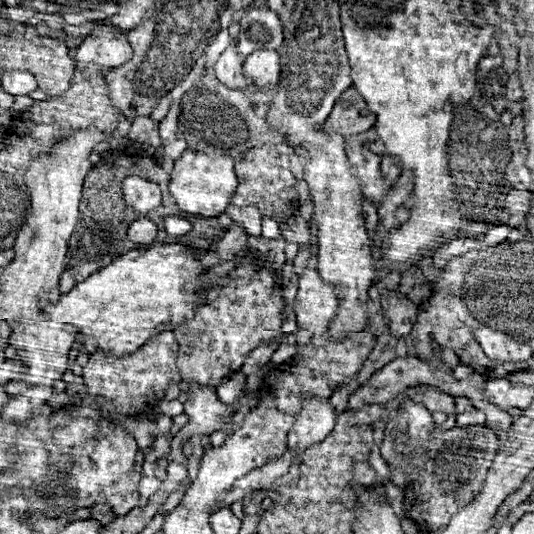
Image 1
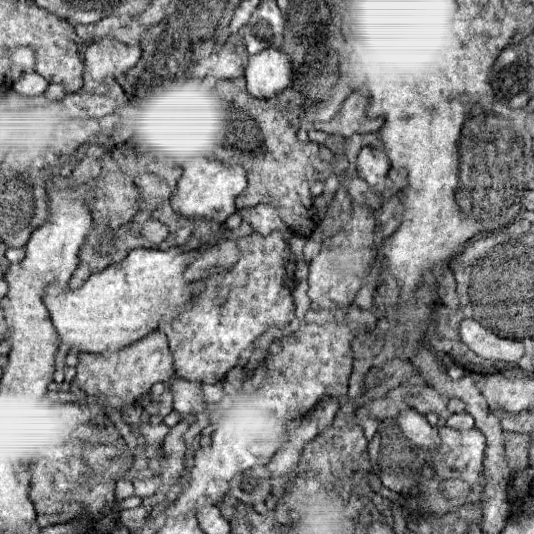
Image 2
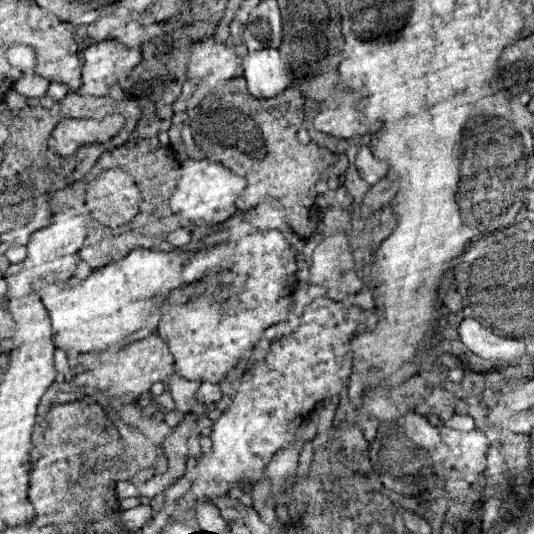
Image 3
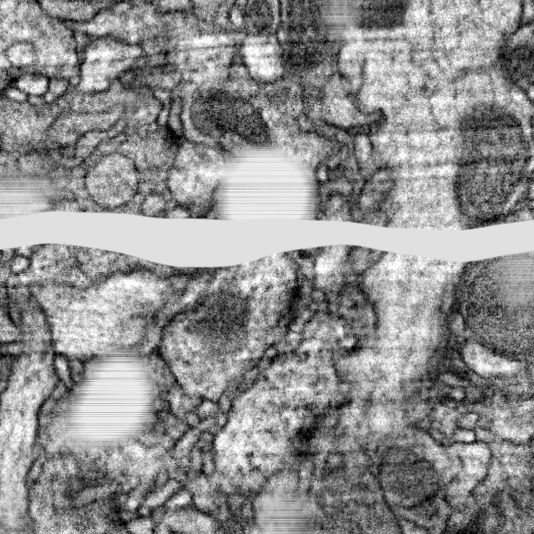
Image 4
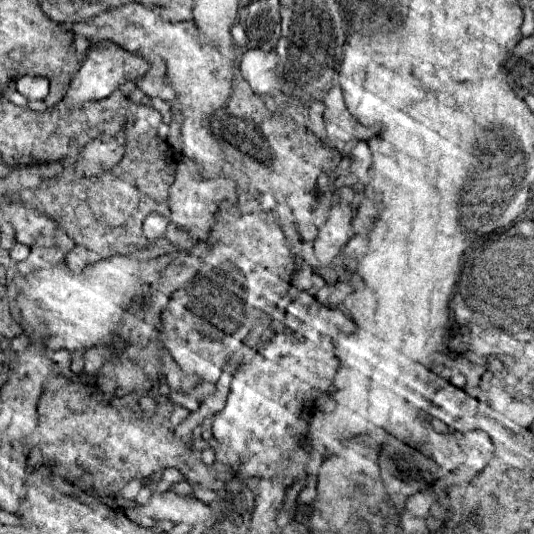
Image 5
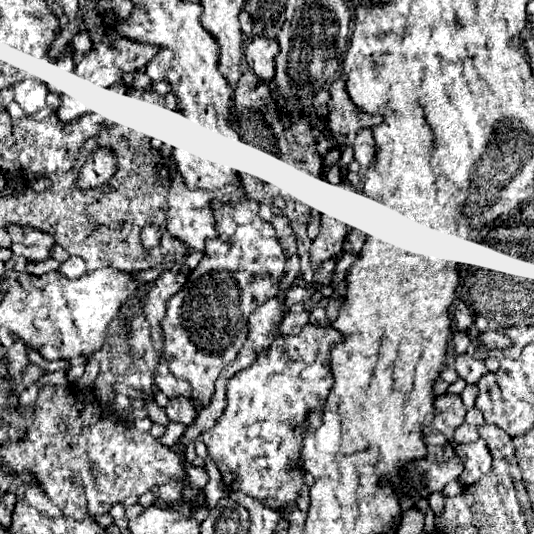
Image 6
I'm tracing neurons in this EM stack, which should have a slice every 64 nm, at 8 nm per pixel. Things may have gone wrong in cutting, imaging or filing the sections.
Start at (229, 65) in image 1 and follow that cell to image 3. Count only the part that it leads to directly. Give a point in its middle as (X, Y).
(209, 65)

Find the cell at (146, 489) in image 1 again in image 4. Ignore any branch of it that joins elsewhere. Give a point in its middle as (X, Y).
(160, 494)

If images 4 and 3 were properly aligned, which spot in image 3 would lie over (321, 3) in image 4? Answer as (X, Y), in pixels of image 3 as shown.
(322, 17)

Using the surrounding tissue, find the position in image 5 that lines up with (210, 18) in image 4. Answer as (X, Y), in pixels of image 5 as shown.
(211, 31)

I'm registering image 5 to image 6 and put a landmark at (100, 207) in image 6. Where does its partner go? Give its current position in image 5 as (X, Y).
(104, 194)

